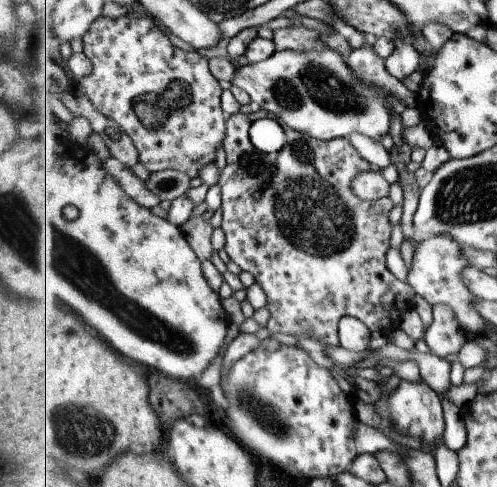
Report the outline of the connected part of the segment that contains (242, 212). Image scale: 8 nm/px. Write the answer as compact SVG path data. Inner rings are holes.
M255 108L255 109L254 109L254 111L253 111L253 112L251 112L251 113L247 113L247 114L240 114L240 113L237 113L237 114L235 114L235 116L230 116L230 117L229 117L229 118L228 118L228 121L227 121L227 136L226 136L226 140L225 140L225 142L224 142L224 143L223 143L223 148L224 148L224 152L225 152L225 153L226 153L226 158L227 158L227 163L226 163L226 165L225 165L225 167L224 167L224 169L223 169L223 170L222 170L222 175L221 175L221 176L220 176L220 179L219 179L219 182L217 182L217 184L219 184L219 186L221 186L221 194L220 194L220 196L221 196L221 208L220 208L220 209L221 209L221 222L220 222L220 226L219 226L219 228L220 228L220 229L221 229L221 231L222 231L222 233L223 233L223 234L224 234L224 247L223 247L223 250L224 250L224 251L225 251L225 252L226 252L226 254L227 254L227 255L228 255L228 258L229 258L229 259L230 259L230 260L231 260L231 261L233 261L233 262L234 262L234 263L235 263L235 264L236 264L236 265L237 265L237 266L238 266L238 267L239 267L239 268L240 268L240 269L241 269L241 270L243 270L243 271L249 271L249 272L251 272L251 274L253 274L253 276L255 276L255 278L256 278L256 281L257 281L257 282L258 282L258 283L259 283L259 284L260 284L260 285L261 285L261 288L263 288L263 290L264 290L264 291L265 291L265 294L266 294L266 295L267 295L267 298L268 298L268 303L267 303L267 306L266 306L266 308L267 308L267 309L268 309L268 311L269 311L269 313L270 313L270 318L269 318L269 322L268 322L268 324L267 324L267 327L268 327L268 330L269 330L269 331L270 331L270 332L271 332L271 333L275 333L275 332L282 332L282 333L285 333L285 334L291 334L291 335L294 335L294 336L295 336L295 337L298 337L298 336L303 336L303 338L309 338L309 337L312 337L312 336L315 336L315 338L319 338L319 340L321 340L321 342L324 342L324 343L325 343L325 344L326 344L326 345L328 345L328 346L339 346L339 345L340 345L340 336L339 336L339 324L340 324L340 320L341 320L341 319L342 319L342 318L345 318L345 317L357 317L357 318L359 318L359 320L362 320L362 321L363 321L363 322L364 322L364 323L365 323L365 324L366 324L366 325L367 325L367 328L369 328L369 331L371 331L371 332L374 332L374 331L380 331L380 330L381 330L381 329L382 329L382 328L385 328L385 327L387 327L387 326L388 326L388 325L389 325L389 324L390 324L390 325L391 325L391 326L394 326L394 327L395 327L395 326L396 326L396 325L401 325L401 322L402 322L402 317L403 317L403 316L404 316L404 314L405 314L405 313L406 313L406 312L407 312L407 311L408 311L408 310L411 310L411 309L413 309L413 308L414 308L414 307L413 307L413 301L412 301L412 300L413 300L413 298L415 298L415 293L416 293L416 292L415 292L415 289L414 289L414 288L413 288L413 287L412 287L412 286L411 286L411 285L410 285L410 284L409 284L409 283L408 283L408 282L407 282L407 283L404 283L404 282L401 282L401 280L399 280L399 278L397 278L397 276L395 276L395 275L394 275L394 274L393 274L393 272L391 272L391 270L389 270L389 268L387 268L387 264L385 264L385 256L387 256L387 251L388 251L388 250L389 250L389 249L390 249L390 248L391 248L391 247L392 247L392 234L393 234L393 231L394 231L394 226L393 226L393 224L391 224L391 219L390 219L390 214L391 214L391 211L392 211L392 210L393 210L393 207L394 207L394 206L393 206L393 200L391 200L391 198L389 198L389 197L385 197L385 198L382 198L382 199L379 199L379 200L376 200L376 201L367 201L367 200L363 200L363 199L362 199L362 198L359 198L359 196L357 196L357 194L355 194L355 192L353 192L353 183L354 183L354 182L355 182L355 178L357 178L357 176L359 176L359 174L360 174L360 173L363 173L363 172L368 172L368 171L370 171L370 170L369 170L369 163L370 163L370 162L369 162L369 161L368 161L368 160L365 160L365 159L364 159L364 158L363 158L363 157L362 157L362 156L361 156L361 155L360 155L360 154L359 154L359 152L357 152L357 150L355 150L355 147L354 147L354 146L353 146L353 145L352 145L352 144L351 144L351 141L350 141L350 138L339 138L339 139L333 139L333 140L330 140L330 141L324 141L324 140L317 140L317 139L316 139L316 138L313 138L313 137L310 137L310 136L309 136L309 135L306 135L306 134L303 134L303 133L302 133L302 132L301 132L301 131L297 131L297 130L295 130L295 129L294 129L294 128L291 128L291 127L289 127L289 126L287 126L287 125L285 125L285 124L284 124L284 123L283 123L283 122L281 122L281 120L278 120L278 119L279 119L279 118L277 118L277 117L275 117L275 116L271 116L271 117L273 117L273 118L274 118L274 119L276 119L276 120L277 120L277 121L279 121L279 124L280 124L280 123L281 123L281 125L282 125L282 126L284 126L284 129L285 129L285 130L284 130L284 131L283 131L283 132L286 132L286 134L285 134L285 140L287 140L287 144L285 144L285 146L283 146L283 148L282 148L282 149L281 149L281 150L279 150L279 152L274 152L274 153L266 153L266 152L263 152L263 151L261 151L261 150L259 150L259 149L258 149L258 148L257 148L257 147L256 147L256 146L255 146L255 145L254 145L254 144L253 144L253 141L252 141L252 140L251 140L251 137L250 137L250 133L249 133L249 126L250 126L250 125L252 125L252 124L253 124L253 123L254 123L254 122L257 122L257 121L258 121L258 120L261 120L261 119L264 119L264 118L267 118L267 117L268 117L268 116L269 116L269 114L268 114L268 112L267 112L267 111L265 111L265 110L262 110L262 109L257 109L257 108ZM377 278L389 278L389 280L387 280L387 282L381 282L381 284L383 284L383 286L387 286L387 288L377 288ZM371 294L377 294L377 298L379 298L379 302L377 302L377 310L375 310L375 314L373 314L373 312L371 312Z

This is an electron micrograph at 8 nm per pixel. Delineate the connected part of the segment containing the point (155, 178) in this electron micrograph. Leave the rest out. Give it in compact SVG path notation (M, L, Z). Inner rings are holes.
M180 170L157 171L150 174L146 183L147 188L161 200L174 201L191 189L191 176Z

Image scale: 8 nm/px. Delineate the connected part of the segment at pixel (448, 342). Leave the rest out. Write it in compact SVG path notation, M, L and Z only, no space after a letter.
M449 304L433 306L433 320L425 329L425 334L423 340L429 352L441 358L447 358L449 354L458 354L469 341Z

